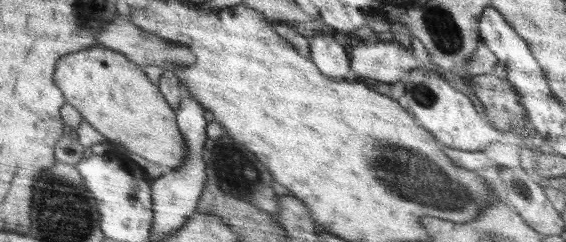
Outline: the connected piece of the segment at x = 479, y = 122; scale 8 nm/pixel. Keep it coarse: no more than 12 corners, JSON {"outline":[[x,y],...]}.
{"outline":[[419,67],[404,82],[407,110],[443,147],[482,151],[521,143],[477,112],[443,76]]}

